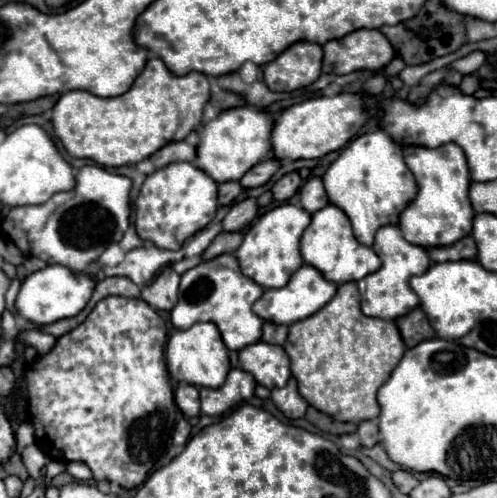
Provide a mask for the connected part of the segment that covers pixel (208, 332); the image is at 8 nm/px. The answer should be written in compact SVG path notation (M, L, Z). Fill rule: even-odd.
M194 323L190 329L174 331L166 345L166 363L172 379L184 381L194 387L218 389L230 371L228 349L214 323Z

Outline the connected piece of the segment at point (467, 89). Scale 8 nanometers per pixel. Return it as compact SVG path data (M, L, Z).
M464 75L462 83L460 83L460 89L462 89L462 93L472 95L474 91L478 91L478 89L480 89L480 79L478 79L476 75Z

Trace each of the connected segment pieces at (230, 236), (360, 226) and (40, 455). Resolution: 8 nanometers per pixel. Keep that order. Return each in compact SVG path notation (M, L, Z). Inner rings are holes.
M222 231L214 237L214 241L210 243L210 247L202 253L202 261L210 261L222 253L234 253L238 247L240 247L240 241L242 241L242 233L240 231L234 231L234 233L228 233L228 231Z
M382 129L352 139L328 167L322 181L328 201L348 215L354 235L362 245L372 245L376 229L396 225L400 209L404 209L404 205L412 201L412 193L416 193L412 173L408 173L402 159L402 149Z
M28 445L28 447L22 451L22 461L24 461L30 477L34 477L34 479L38 479L38 477L40 477L40 469L50 463L48 455L46 455L38 445Z

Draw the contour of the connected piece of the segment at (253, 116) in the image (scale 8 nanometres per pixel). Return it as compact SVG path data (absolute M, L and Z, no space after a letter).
M256 107L228 109L228 113L220 113L216 119L202 125L194 165L208 173L216 183L240 181L248 169L268 157L268 125L272 125L272 121L272 117L264 117Z

